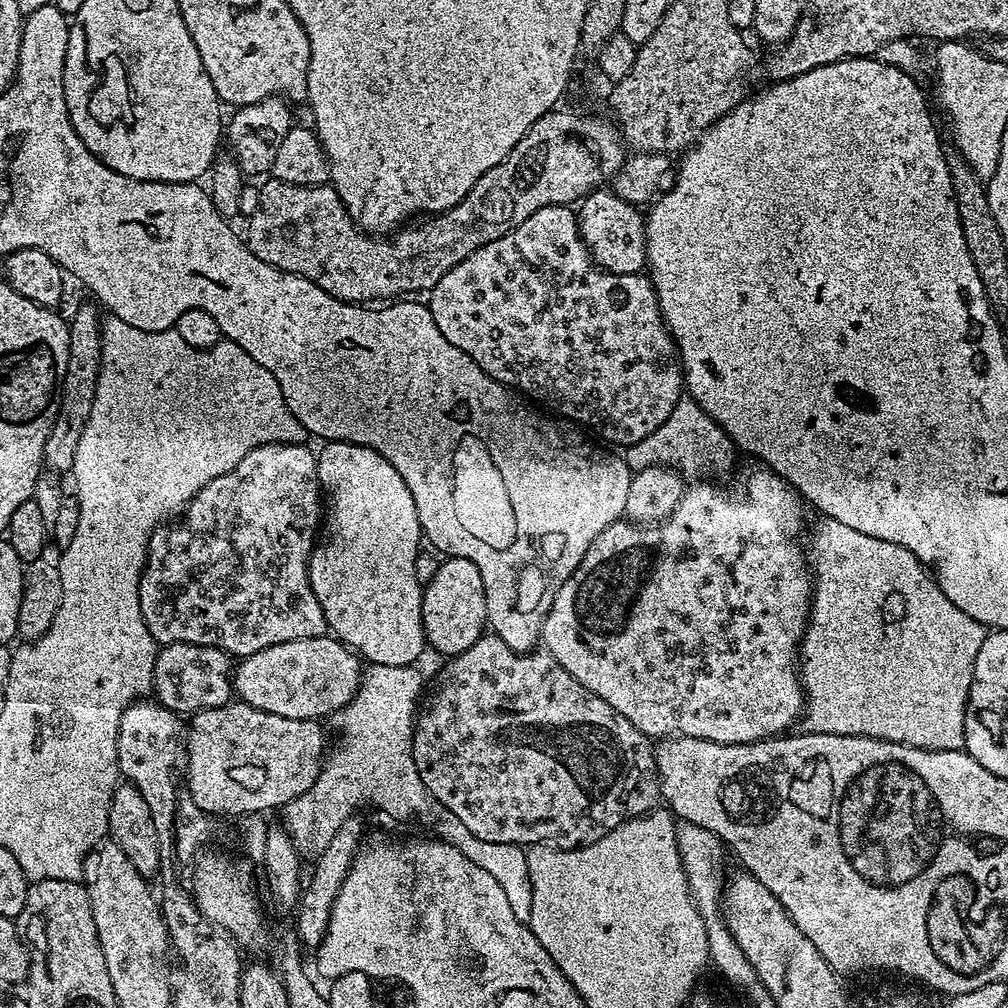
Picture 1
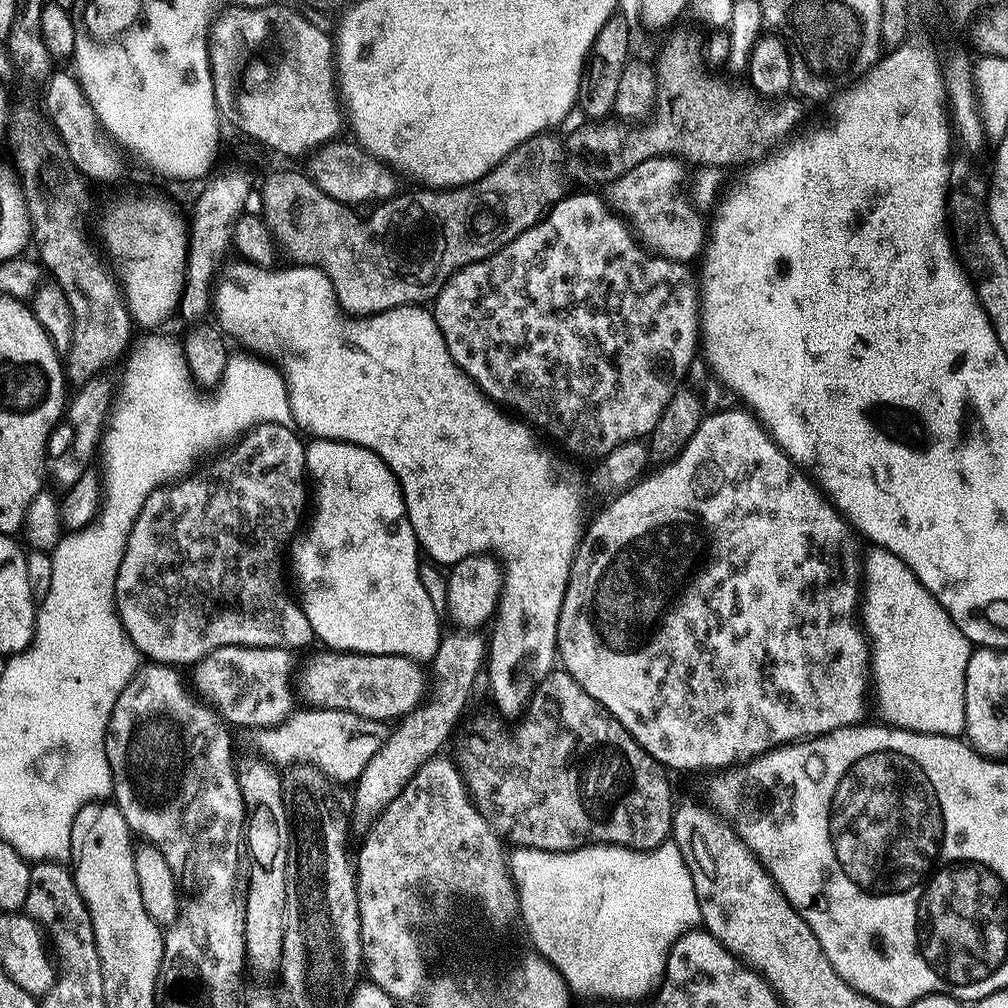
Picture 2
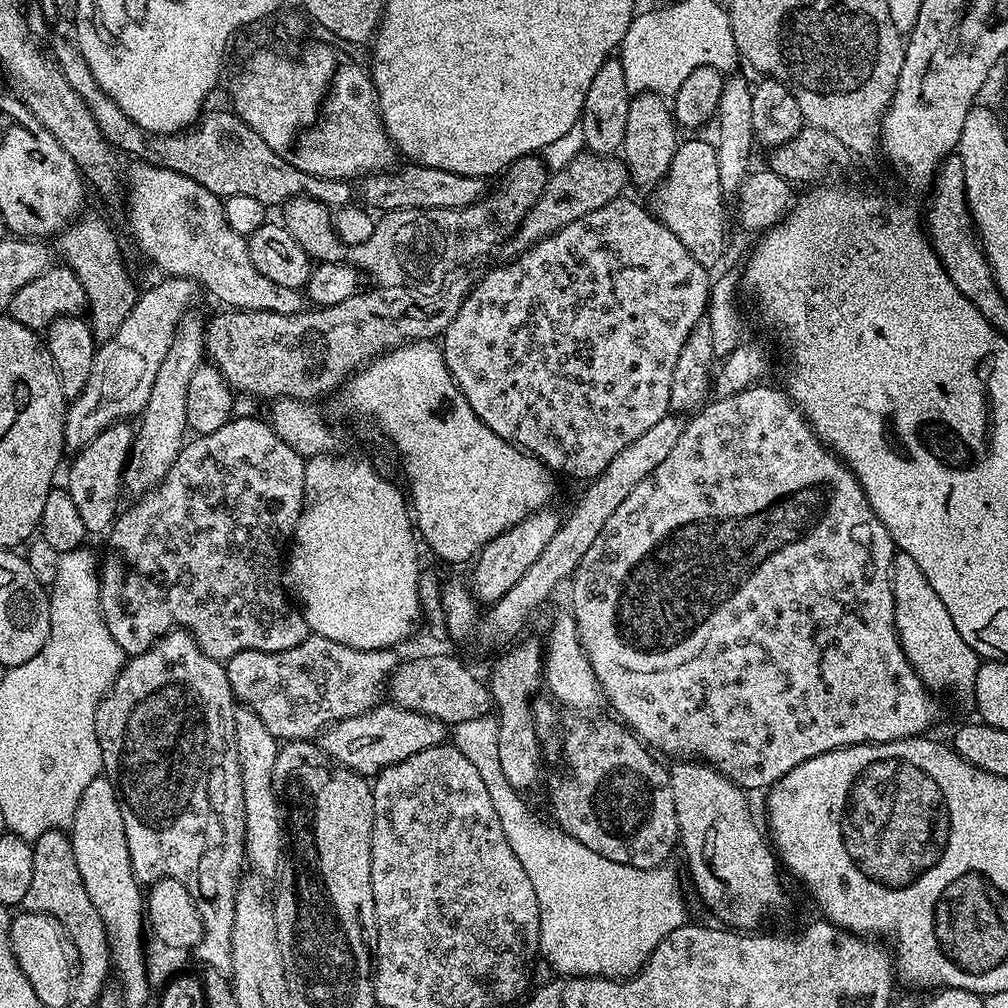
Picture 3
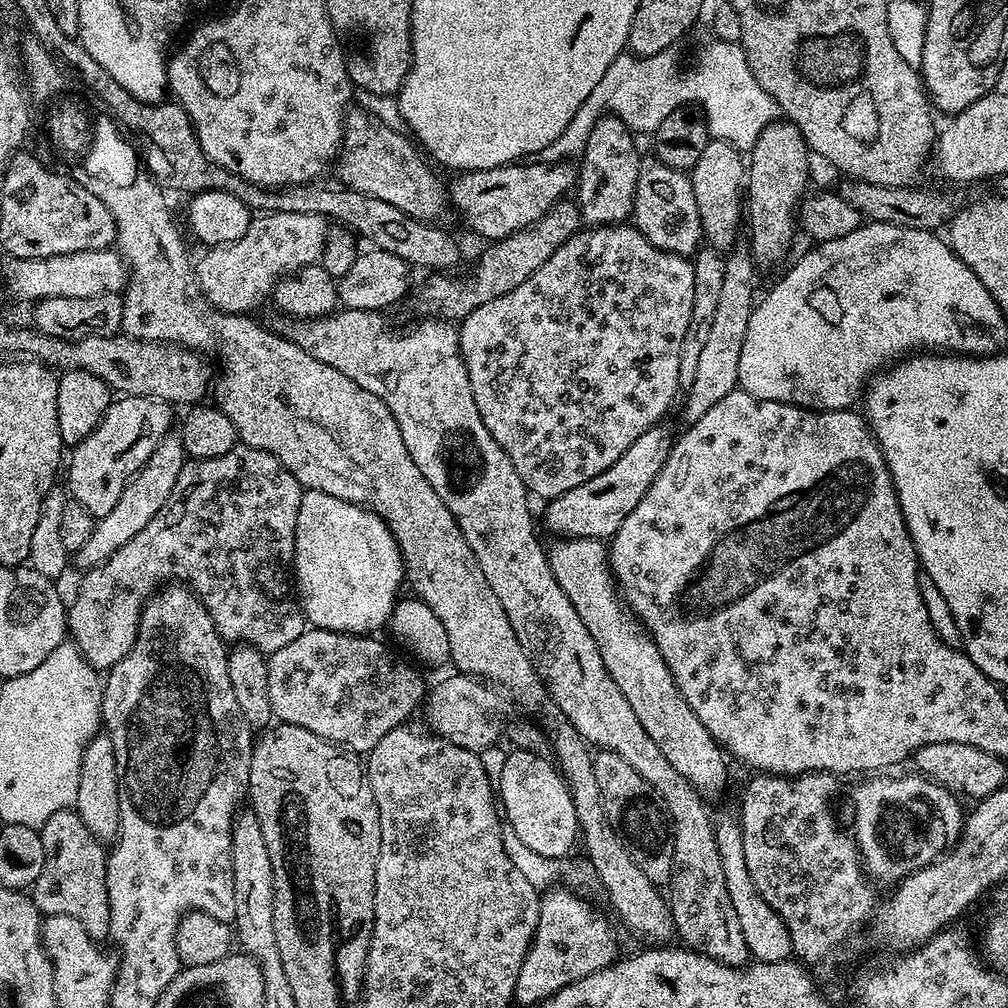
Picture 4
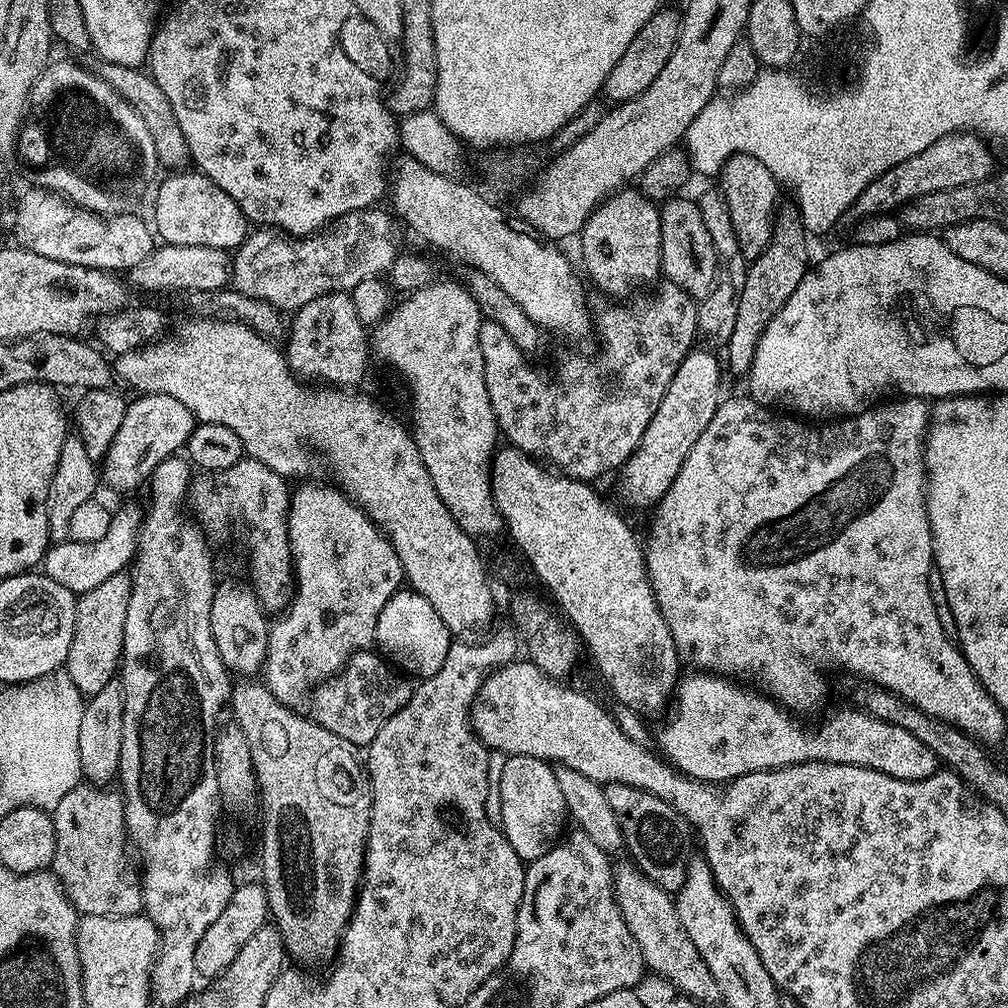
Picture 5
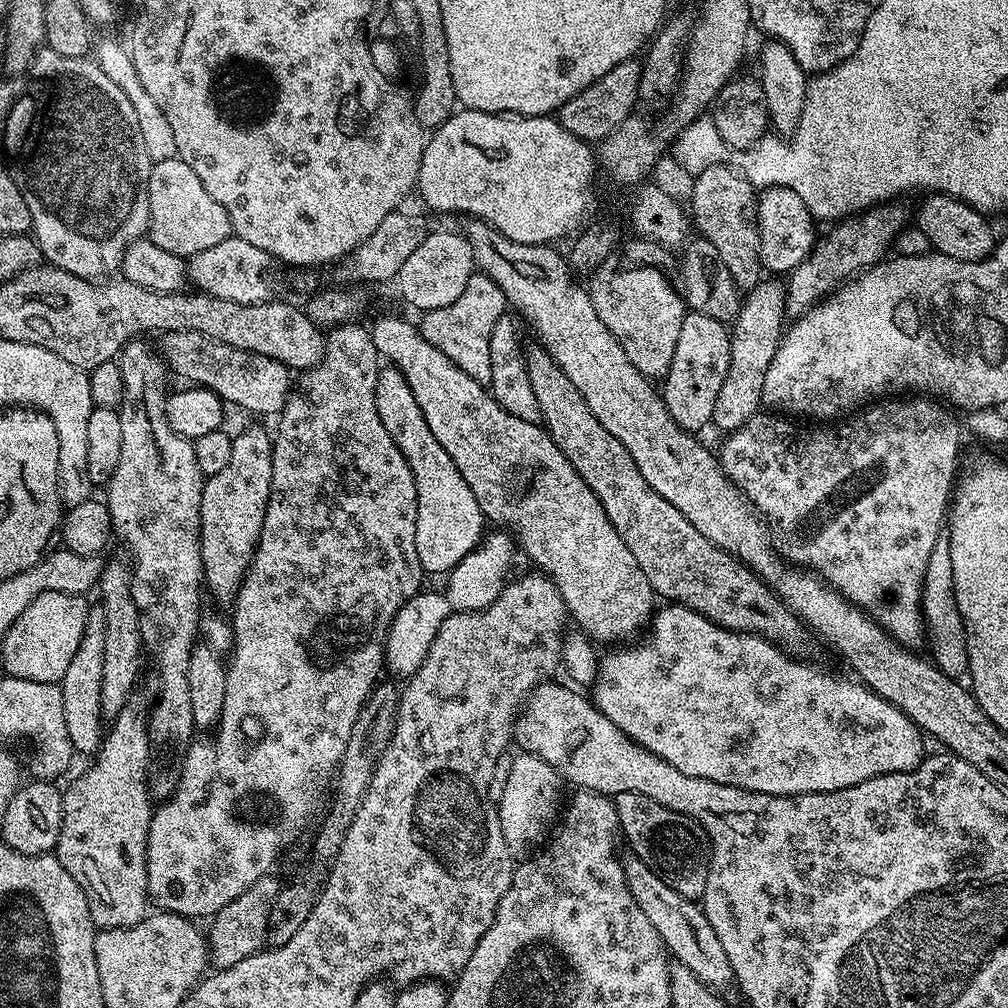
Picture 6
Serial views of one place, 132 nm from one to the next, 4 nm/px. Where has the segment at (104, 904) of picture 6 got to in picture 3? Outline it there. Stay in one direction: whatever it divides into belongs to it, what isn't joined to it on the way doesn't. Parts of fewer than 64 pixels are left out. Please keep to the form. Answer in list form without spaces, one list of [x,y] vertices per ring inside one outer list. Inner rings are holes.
[[[55,828],[46,830],[32,844],[34,854],[34,878],[30,878],[30,890],[26,890],[23,907],[29,912],[45,912],[64,928],[72,945],[76,947],[78,971],[74,976],[74,996],[78,1001],[95,1002],[104,993],[106,981],[114,965],[108,931],[86,892],[82,874],[78,874],[78,862],[74,860],[72,838],[67,831]]]

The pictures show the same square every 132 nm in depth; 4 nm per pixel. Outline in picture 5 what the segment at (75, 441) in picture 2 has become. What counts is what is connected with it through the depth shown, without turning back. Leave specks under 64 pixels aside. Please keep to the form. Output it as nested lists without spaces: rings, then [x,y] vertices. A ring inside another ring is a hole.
[[[373,206],[342,214],[327,228],[303,238],[267,226],[257,227],[231,257],[231,287],[291,314],[322,294],[351,293],[360,282],[383,277],[402,252],[402,247],[397,217],[382,209]]]

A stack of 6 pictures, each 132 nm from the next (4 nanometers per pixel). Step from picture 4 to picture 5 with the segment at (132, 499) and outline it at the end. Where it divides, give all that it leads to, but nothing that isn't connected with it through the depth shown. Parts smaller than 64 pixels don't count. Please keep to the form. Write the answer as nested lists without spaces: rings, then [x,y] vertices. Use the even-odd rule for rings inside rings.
[[[117,507],[112,514],[110,530],[106,530],[106,538],[98,538],[98,542],[67,539],[62,544],[52,544],[42,561],[43,575],[77,594],[94,590],[94,586],[102,586],[106,578],[114,578],[114,574],[125,571],[133,563],[138,551],[140,522],[141,517],[138,512],[136,516],[134,509]]]

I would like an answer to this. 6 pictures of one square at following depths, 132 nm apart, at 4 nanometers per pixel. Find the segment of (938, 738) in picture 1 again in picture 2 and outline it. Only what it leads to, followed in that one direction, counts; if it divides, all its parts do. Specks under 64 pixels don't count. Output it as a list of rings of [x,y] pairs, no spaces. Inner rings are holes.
[[[872,546],[869,549],[868,557],[865,560],[863,557],[862,560],[862,599],[858,604],[858,620],[870,645],[870,684],[872,688],[876,687],[876,708],[880,711],[881,716],[879,719],[885,725],[905,728],[911,732],[929,732],[935,736],[959,737],[964,732],[966,722],[966,666],[972,657],[974,645],[964,637],[962,630],[958,630],[958,626],[954,626],[948,611],[933,598],[930,590],[926,590],[926,586],[922,586],[922,582],[918,582],[918,578],[912,573],[910,566],[902,562],[902,558],[898,558],[885,548]]]

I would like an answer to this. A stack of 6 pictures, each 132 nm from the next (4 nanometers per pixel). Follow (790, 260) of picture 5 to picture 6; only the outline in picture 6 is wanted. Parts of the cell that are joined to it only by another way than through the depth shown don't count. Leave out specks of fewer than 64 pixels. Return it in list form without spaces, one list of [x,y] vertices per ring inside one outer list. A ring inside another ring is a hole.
[[[776,278],[761,279],[758,286],[747,289],[740,305],[740,313],[736,316],[730,328],[730,370],[726,370],[726,382],[722,382],[722,390],[718,390],[718,398],[714,402],[714,414],[711,427],[721,428],[721,433],[733,432],[741,428],[752,416],[757,415],[762,408],[762,386],[766,383],[766,370],[770,370],[770,362],[774,362],[774,354],[780,345],[780,338],[786,328],[786,309],[784,297],[786,288]]]

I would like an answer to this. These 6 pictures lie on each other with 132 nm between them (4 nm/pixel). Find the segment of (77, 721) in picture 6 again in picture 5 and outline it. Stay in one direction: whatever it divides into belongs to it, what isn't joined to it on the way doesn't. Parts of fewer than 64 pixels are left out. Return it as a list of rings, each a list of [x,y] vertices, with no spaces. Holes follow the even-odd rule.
[[[127,571],[114,574],[114,578],[106,578],[106,582],[102,582],[102,586],[94,586],[94,590],[79,593],[74,618],[74,638],[70,642],[66,671],[70,682],[74,682],[74,686],[78,686],[78,690],[86,698],[102,690],[106,679],[104,660],[116,662],[124,655],[126,606],[130,606],[131,593],[132,578]]]

